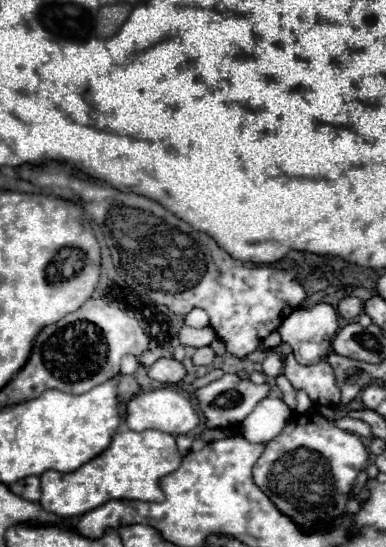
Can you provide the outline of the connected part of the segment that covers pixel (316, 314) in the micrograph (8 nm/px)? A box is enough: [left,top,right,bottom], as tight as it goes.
[278,304,338,364]

